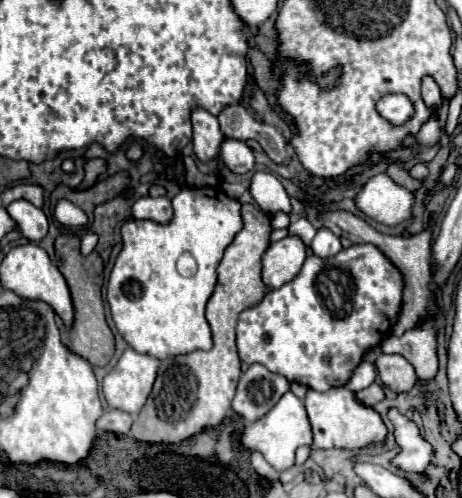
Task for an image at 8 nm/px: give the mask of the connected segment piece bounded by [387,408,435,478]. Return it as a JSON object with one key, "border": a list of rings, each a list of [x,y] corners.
{"border":[[[389,408],[387,416],[393,424],[393,436],[399,446],[399,454],[391,458],[391,464],[403,472],[413,472],[427,478],[425,470],[435,456],[435,448],[421,436],[419,426],[397,408]]]}

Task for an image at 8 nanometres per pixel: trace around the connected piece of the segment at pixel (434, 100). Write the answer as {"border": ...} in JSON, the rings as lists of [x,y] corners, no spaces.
{"border":[[[423,78],[423,100],[425,104],[429,104],[431,108],[437,108],[437,104],[441,104],[441,92],[439,86],[433,82],[433,78]]]}

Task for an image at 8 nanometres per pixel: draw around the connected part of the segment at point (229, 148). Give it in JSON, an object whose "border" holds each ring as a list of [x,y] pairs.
{"border":[[[225,138],[221,144],[221,160],[233,174],[245,174],[255,166],[255,156],[251,148],[245,142],[231,138]]]}

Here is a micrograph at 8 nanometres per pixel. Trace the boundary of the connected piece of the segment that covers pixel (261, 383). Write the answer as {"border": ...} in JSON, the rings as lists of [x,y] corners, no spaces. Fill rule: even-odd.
{"border":[[[251,364],[239,378],[233,410],[247,422],[255,422],[267,414],[285,392],[289,392],[287,378],[269,372],[263,364]]]}

